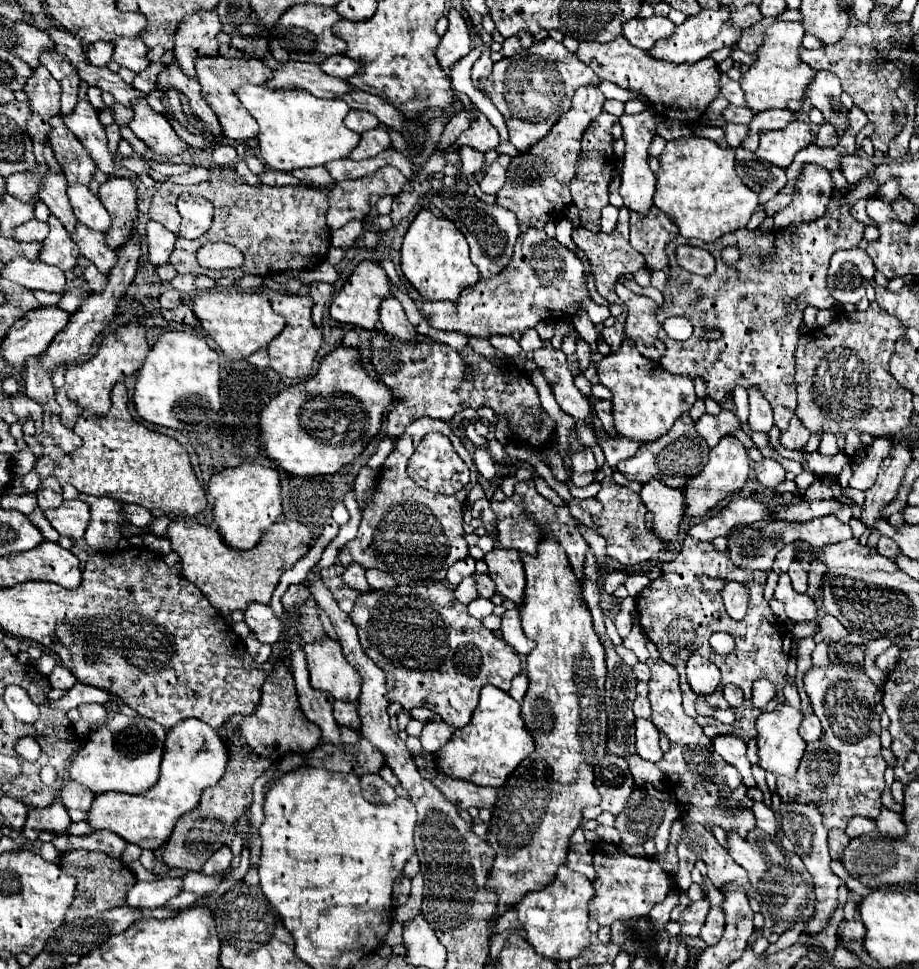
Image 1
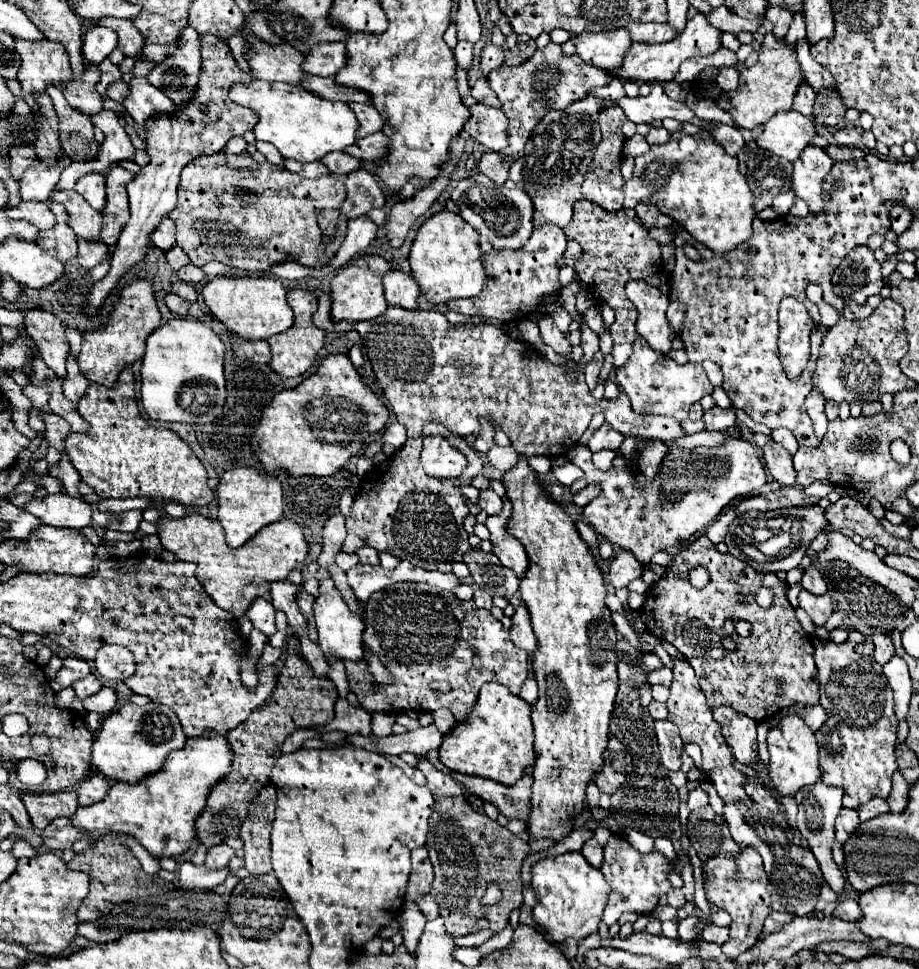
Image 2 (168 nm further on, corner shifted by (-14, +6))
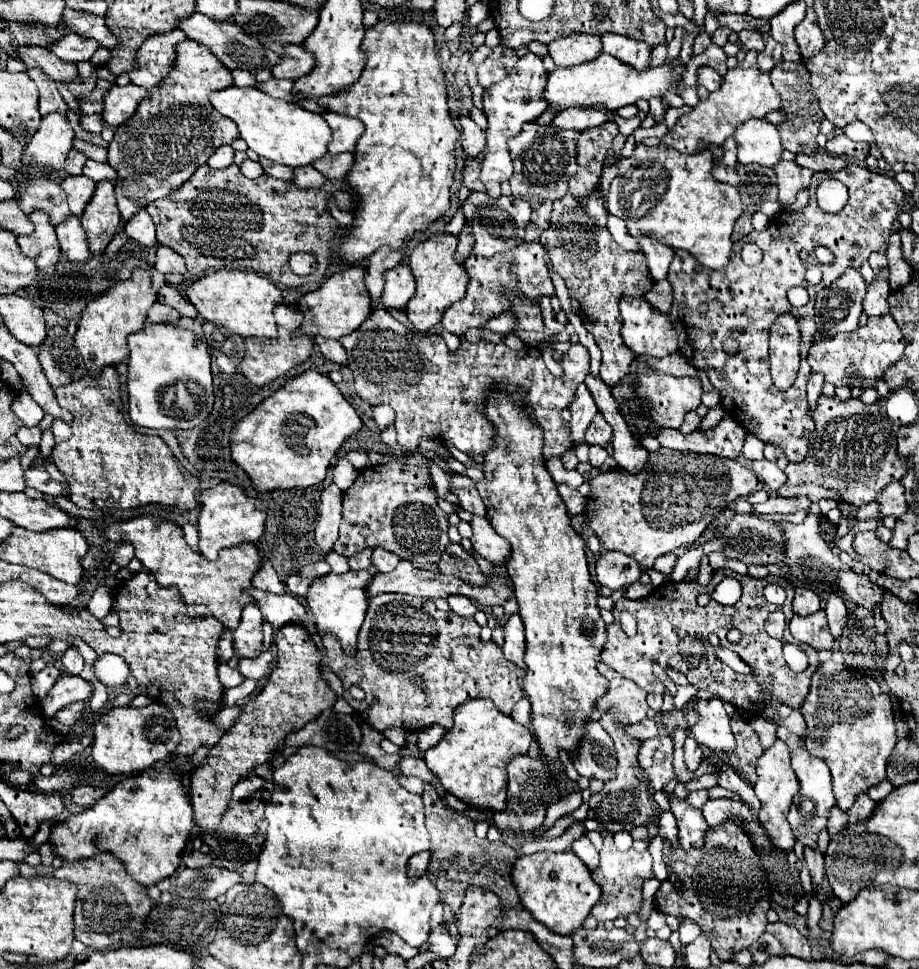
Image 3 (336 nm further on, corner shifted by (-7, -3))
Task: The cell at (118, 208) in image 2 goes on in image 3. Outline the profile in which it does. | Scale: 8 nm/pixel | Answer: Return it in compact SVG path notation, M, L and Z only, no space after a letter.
M113 181L97 183L97 189L85 213L81 215L81 223L87 233L89 251L93 255L101 255L121 223L121 213L117 209L113 193Z

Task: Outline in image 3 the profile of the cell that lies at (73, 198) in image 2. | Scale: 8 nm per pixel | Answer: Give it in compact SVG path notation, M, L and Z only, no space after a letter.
M19 177L19 205L21 211L43 211L53 225L59 225L69 215L65 193L57 181L47 177Z

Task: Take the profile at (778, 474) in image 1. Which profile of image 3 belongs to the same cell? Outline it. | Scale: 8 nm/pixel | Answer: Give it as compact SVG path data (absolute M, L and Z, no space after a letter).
M761 459L761 461L753 461L753 471L755 471L755 475L771 489L771 491L777 491L783 483L785 483L785 473L777 467L777 465L773 465L771 461L767 461L767 459Z

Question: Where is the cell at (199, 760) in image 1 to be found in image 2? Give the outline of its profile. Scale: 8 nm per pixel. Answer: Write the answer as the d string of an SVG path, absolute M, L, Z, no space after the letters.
M206 732L204 736L198 736L198 738L188 738L186 740L186 746L178 752L172 752L164 766L146 776L140 784L136 786L130 786L130 784L122 784L122 782L116 782L106 798L102 802L96 802L92 806L86 806L86 808L78 808L76 814L72 816L72 824L82 828L86 834L90 834L92 838L98 838L98 836L104 836L108 832L120 832L120 834L130 834L134 836L152 856L180 856L184 854L188 848L190 848L190 840L194 840L196 832L194 832L194 820L196 816L204 810L206 806L206 798L212 790L212 786L216 786L216 782L220 782L232 768L232 750L230 750L230 744L226 740L226 736L222 734L216 734L216 732Z

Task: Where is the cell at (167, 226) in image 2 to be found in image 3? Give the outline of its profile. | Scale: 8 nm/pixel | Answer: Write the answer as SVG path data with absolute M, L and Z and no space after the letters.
M139 209L129 221L125 221L123 225L127 237L135 239L139 245L143 247L153 247L157 245L157 239L155 239L155 225L149 217L149 213L145 209Z

